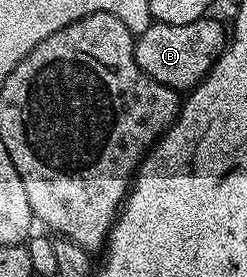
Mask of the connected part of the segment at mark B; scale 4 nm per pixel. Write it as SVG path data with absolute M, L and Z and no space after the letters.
M205 18L186 22L186 26L170 26L155 22L135 37L136 61L150 78L168 88L191 90L203 82L212 64L226 47L226 28L216 20Z

